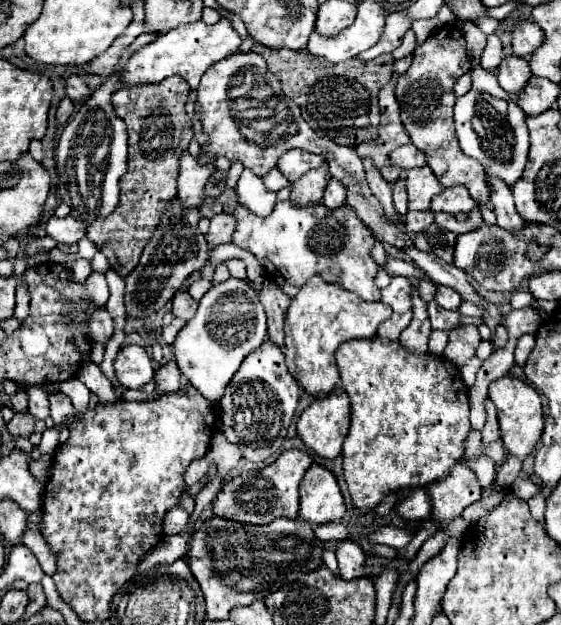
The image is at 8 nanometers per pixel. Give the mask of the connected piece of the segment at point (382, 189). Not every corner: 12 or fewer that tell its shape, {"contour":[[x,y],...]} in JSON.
{"contour":[[363,160],[367,182],[381,202],[385,216],[397,216],[391,186],[381,178],[371,160]]}

